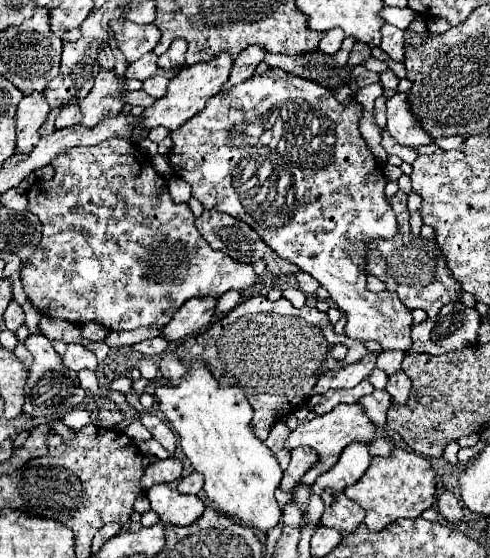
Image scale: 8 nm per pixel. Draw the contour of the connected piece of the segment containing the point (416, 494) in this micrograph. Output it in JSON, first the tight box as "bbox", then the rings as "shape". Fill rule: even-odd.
{"bbox":[344,448,436,532],"shape":[[[396,448],[386,458],[372,458],[370,468],[364,472],[364,476],[354,486],[346,488],[344,494],[366,510],[364,524],[368,526],[368,530],[380,532],[398,518],[418,518],[424,510],[428,510],[434,504],[436,472],[432,470],[428,458]]]}

